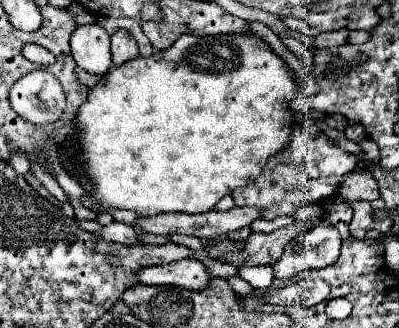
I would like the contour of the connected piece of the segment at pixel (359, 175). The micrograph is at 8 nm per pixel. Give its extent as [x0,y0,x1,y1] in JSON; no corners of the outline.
[339,169,379,201]

